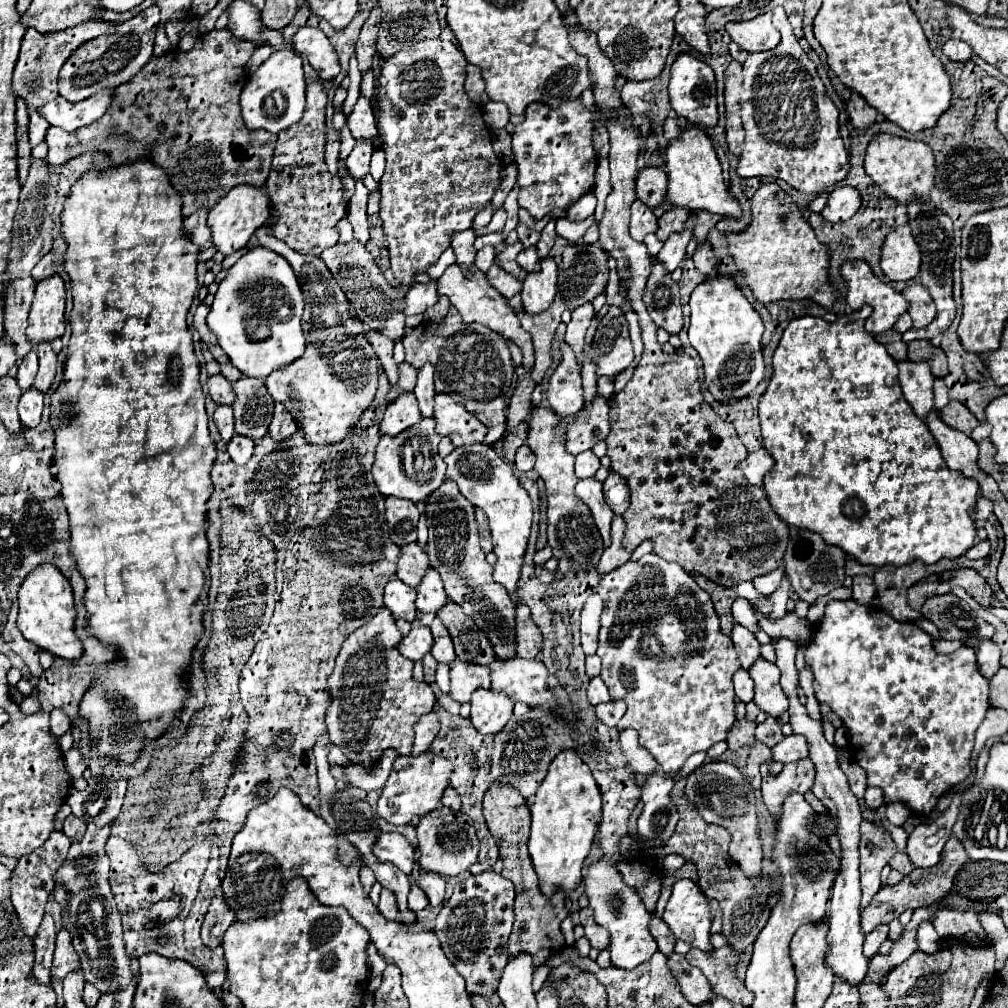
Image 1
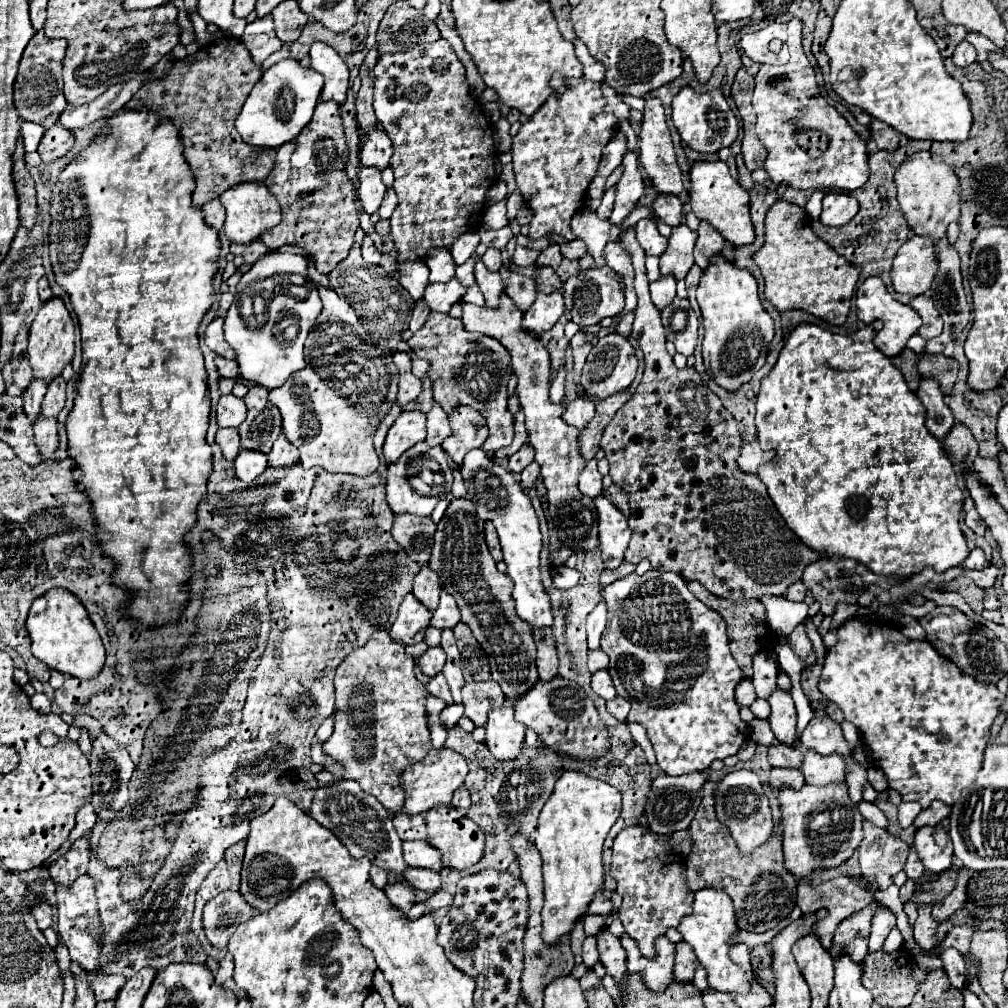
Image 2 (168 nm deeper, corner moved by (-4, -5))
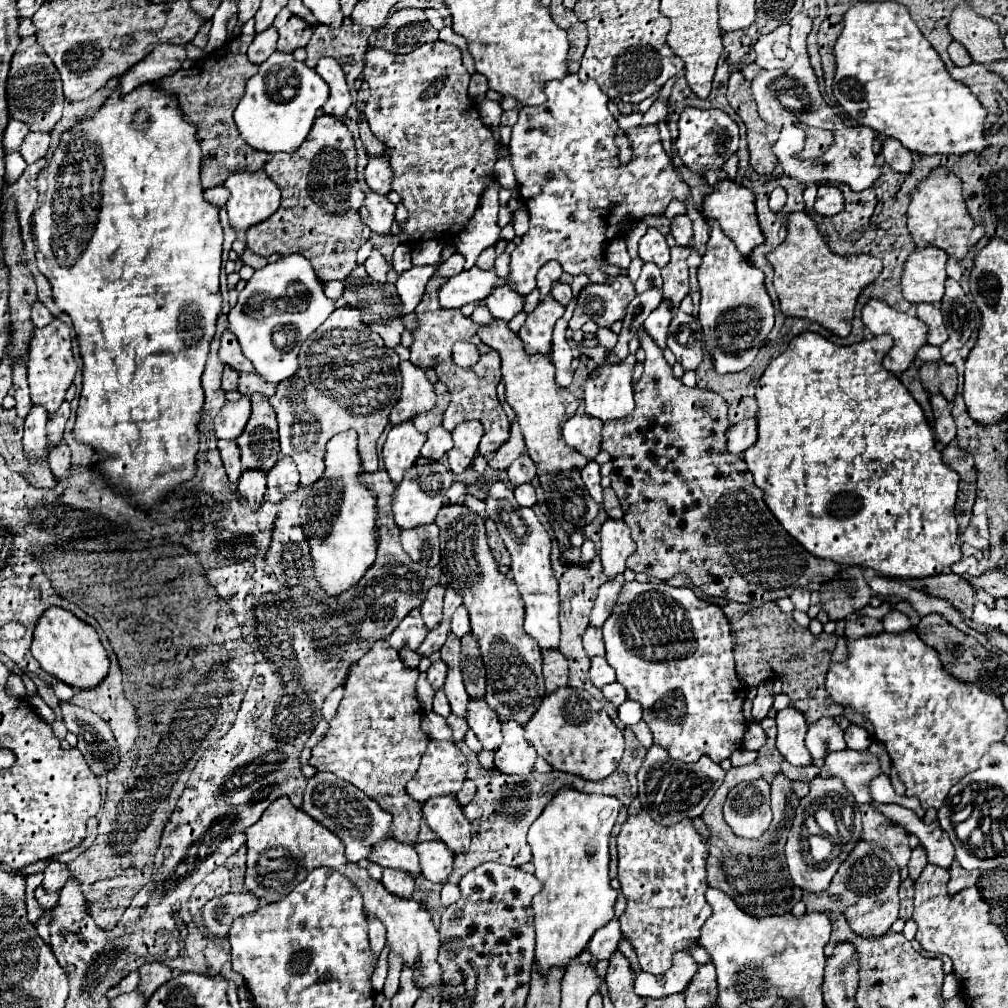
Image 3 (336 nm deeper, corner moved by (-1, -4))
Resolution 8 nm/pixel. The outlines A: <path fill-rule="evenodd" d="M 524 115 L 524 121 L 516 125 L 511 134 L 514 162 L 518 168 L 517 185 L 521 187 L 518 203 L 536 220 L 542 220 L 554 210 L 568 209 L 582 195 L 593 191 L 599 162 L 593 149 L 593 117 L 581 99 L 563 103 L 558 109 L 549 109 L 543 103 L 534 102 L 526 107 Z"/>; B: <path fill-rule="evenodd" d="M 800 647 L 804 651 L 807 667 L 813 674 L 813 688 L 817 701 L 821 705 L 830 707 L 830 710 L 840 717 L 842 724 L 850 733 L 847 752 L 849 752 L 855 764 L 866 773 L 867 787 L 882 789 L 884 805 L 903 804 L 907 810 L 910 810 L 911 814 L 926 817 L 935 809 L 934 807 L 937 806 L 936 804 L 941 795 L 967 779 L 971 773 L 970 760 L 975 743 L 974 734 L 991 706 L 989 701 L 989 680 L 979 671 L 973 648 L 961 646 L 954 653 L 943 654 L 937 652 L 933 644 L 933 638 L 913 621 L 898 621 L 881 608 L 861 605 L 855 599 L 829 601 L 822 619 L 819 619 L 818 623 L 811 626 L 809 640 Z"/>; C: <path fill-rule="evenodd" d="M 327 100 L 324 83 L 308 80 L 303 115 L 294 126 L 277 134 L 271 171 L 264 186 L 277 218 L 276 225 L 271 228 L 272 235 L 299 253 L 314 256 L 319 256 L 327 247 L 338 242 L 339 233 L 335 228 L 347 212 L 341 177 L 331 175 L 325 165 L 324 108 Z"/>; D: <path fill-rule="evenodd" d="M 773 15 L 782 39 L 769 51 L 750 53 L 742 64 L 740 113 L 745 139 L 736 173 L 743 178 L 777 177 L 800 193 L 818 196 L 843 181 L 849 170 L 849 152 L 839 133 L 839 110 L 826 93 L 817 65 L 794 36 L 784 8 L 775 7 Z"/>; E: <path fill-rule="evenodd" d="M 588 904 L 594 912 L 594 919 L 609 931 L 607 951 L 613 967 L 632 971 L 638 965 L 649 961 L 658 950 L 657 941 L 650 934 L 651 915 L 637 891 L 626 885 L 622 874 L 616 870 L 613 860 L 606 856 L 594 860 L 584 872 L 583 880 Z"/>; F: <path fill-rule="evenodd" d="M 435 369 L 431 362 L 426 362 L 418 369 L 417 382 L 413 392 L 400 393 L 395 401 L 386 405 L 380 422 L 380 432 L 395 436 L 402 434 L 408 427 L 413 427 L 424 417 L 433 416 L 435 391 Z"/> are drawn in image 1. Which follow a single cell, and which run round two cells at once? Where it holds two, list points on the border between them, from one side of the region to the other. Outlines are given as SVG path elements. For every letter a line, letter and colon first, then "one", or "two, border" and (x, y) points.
A: one
B: one
C: one
D: one
E: one
F: two, border (413, 391), (417, 405), (422, 418)

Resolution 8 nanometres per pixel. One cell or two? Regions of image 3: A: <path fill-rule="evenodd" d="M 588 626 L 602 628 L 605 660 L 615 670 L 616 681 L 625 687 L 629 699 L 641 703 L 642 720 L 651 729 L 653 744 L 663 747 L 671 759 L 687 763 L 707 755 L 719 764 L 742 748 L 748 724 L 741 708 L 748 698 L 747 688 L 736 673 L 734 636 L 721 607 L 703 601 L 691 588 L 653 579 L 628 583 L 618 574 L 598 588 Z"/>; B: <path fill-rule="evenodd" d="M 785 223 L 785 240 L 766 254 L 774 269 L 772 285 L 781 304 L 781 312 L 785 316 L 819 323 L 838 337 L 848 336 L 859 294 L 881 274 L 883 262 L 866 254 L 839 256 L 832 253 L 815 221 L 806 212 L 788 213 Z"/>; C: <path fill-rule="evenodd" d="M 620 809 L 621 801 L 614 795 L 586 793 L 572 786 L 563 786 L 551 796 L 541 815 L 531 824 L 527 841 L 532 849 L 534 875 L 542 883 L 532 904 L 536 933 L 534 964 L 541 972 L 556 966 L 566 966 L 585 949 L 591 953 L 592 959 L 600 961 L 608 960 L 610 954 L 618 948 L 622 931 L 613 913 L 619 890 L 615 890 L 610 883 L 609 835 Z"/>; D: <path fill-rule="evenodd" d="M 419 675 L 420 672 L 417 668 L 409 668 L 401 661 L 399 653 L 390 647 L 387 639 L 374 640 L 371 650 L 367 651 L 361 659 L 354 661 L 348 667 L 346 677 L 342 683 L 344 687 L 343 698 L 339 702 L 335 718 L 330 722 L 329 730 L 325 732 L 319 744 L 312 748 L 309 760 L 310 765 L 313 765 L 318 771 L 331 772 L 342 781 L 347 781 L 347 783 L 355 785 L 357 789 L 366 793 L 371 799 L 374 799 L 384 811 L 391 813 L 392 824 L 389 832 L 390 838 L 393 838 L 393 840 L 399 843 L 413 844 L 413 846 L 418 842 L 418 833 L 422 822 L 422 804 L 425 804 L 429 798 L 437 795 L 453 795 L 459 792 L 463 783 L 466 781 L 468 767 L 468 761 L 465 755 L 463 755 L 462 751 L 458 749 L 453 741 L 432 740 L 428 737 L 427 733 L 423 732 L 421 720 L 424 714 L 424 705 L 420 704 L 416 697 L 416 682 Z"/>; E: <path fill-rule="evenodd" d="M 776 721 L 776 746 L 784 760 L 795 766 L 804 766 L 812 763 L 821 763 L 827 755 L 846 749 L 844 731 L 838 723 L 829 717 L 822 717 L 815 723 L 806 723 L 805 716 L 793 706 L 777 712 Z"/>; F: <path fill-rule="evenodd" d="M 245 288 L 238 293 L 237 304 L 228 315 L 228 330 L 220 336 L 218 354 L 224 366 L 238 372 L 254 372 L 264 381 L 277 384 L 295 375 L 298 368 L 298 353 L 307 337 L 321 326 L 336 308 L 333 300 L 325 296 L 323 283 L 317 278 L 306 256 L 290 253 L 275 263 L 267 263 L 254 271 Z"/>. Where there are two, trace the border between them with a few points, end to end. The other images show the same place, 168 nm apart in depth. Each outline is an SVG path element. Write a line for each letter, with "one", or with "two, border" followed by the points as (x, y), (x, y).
A: two, border (626, 582), (620, 588), (613, 609), (604, 620), (602, 627)
B: one
C: two, border (614, 918), (603, 924), (590, 937), (585, 945), (586, 948)
D: two, border (431, 739), (421, 755), (415, 773), (405, 785), (405, 791), (412, 798), (422, 803)
E: two, border (808, 724), (803, 742), (812, 762)
F: two, border (228, 329), (235, 337), (242, 354), (251, 363), (254, 371)

